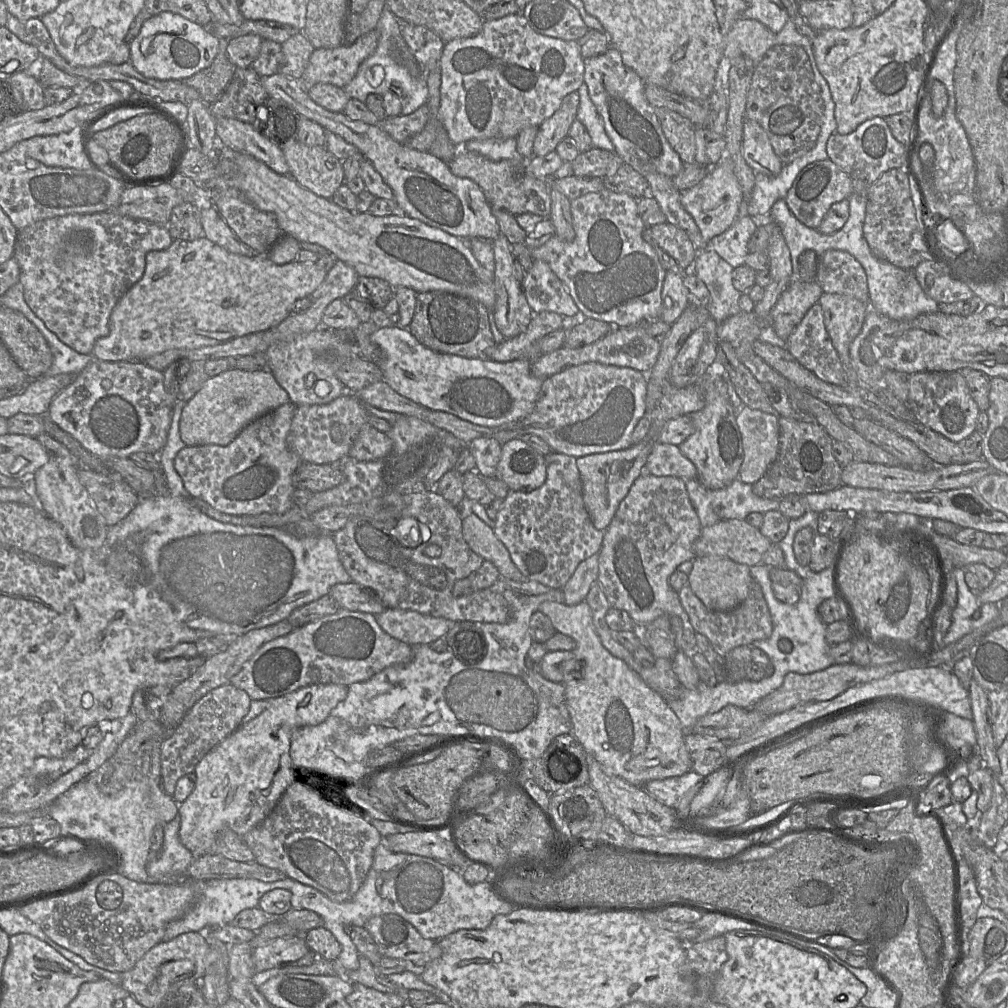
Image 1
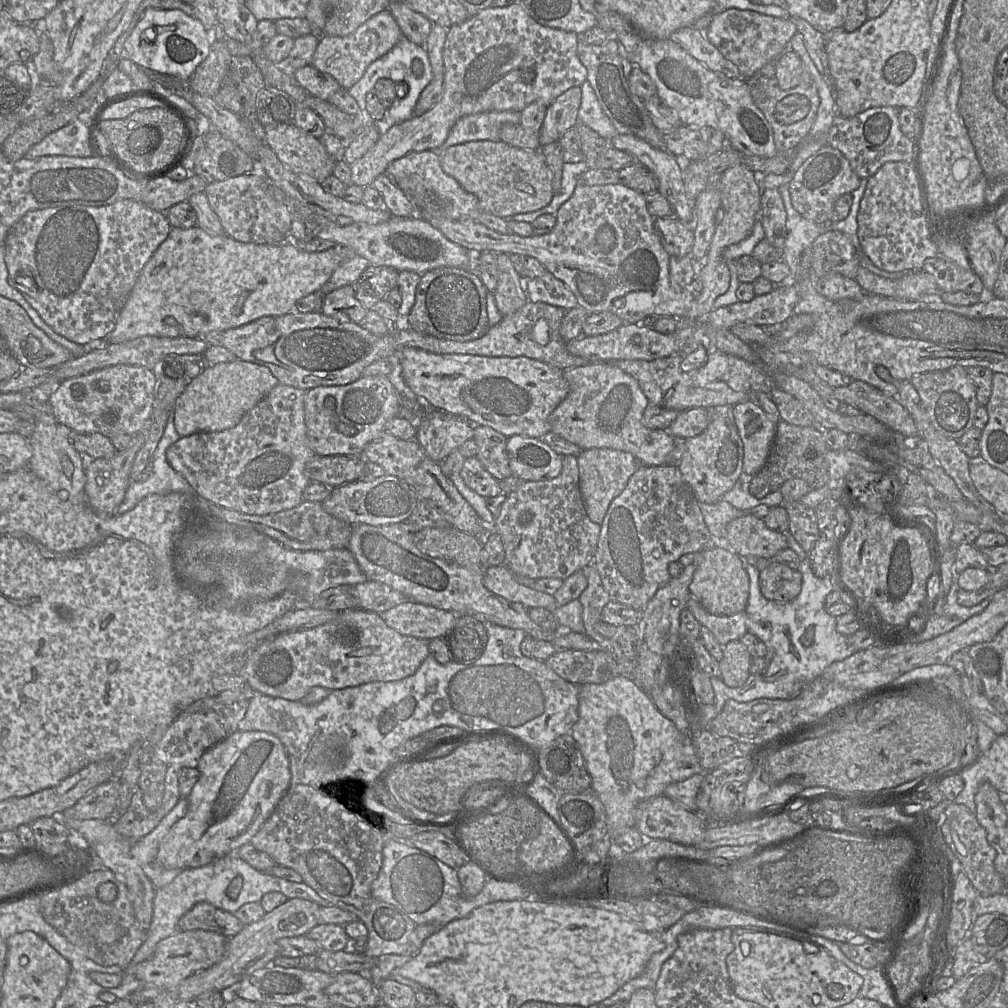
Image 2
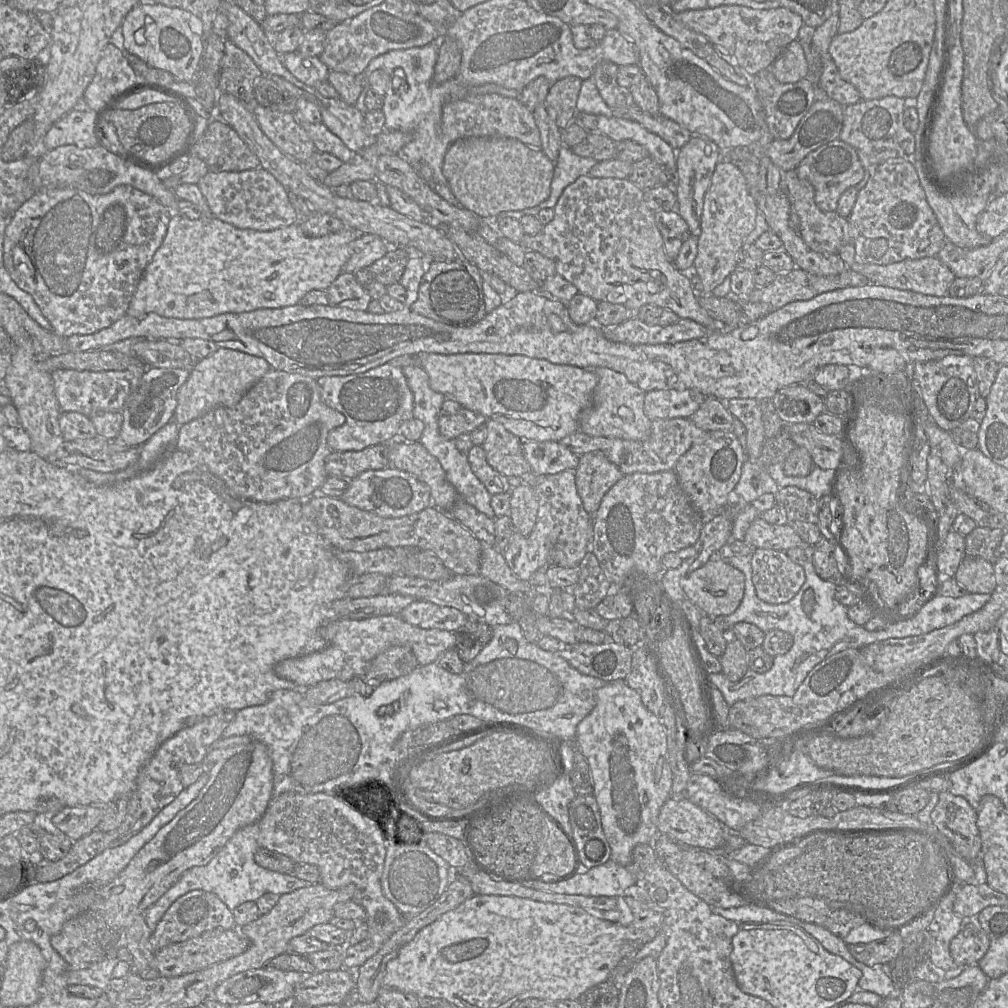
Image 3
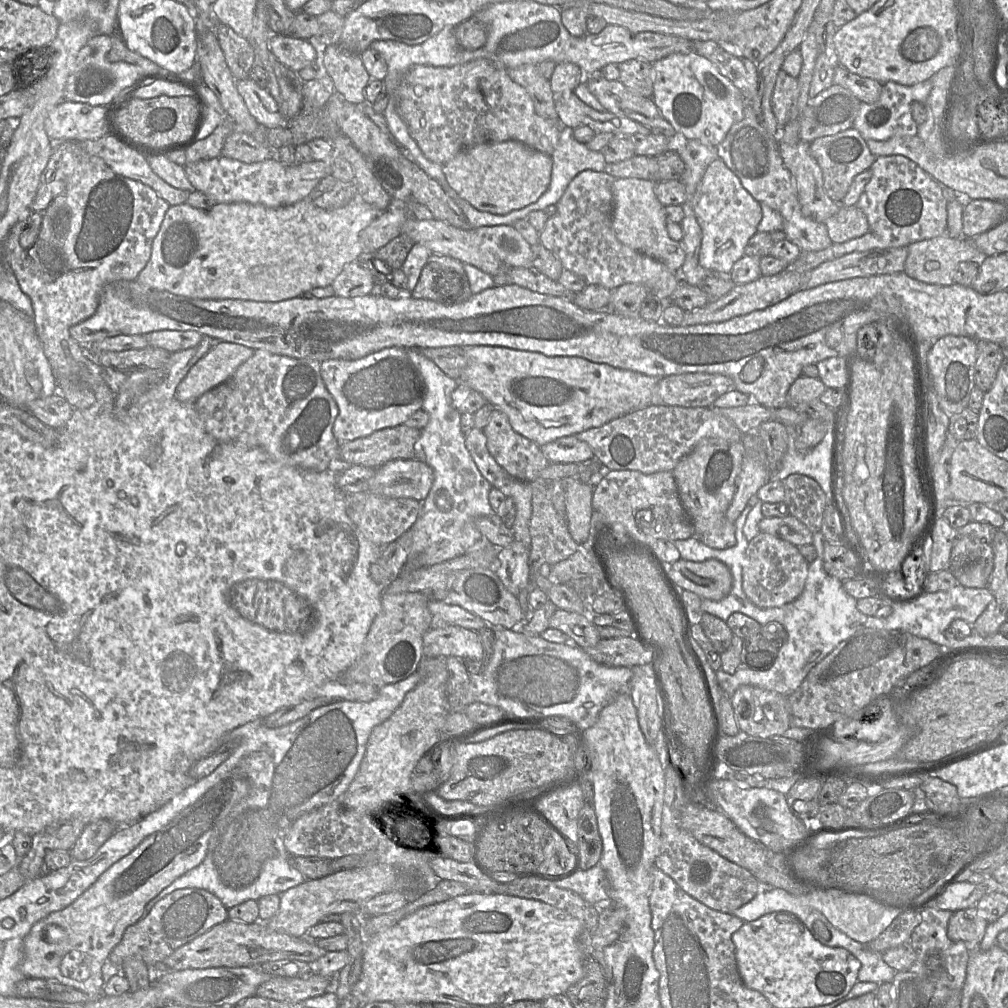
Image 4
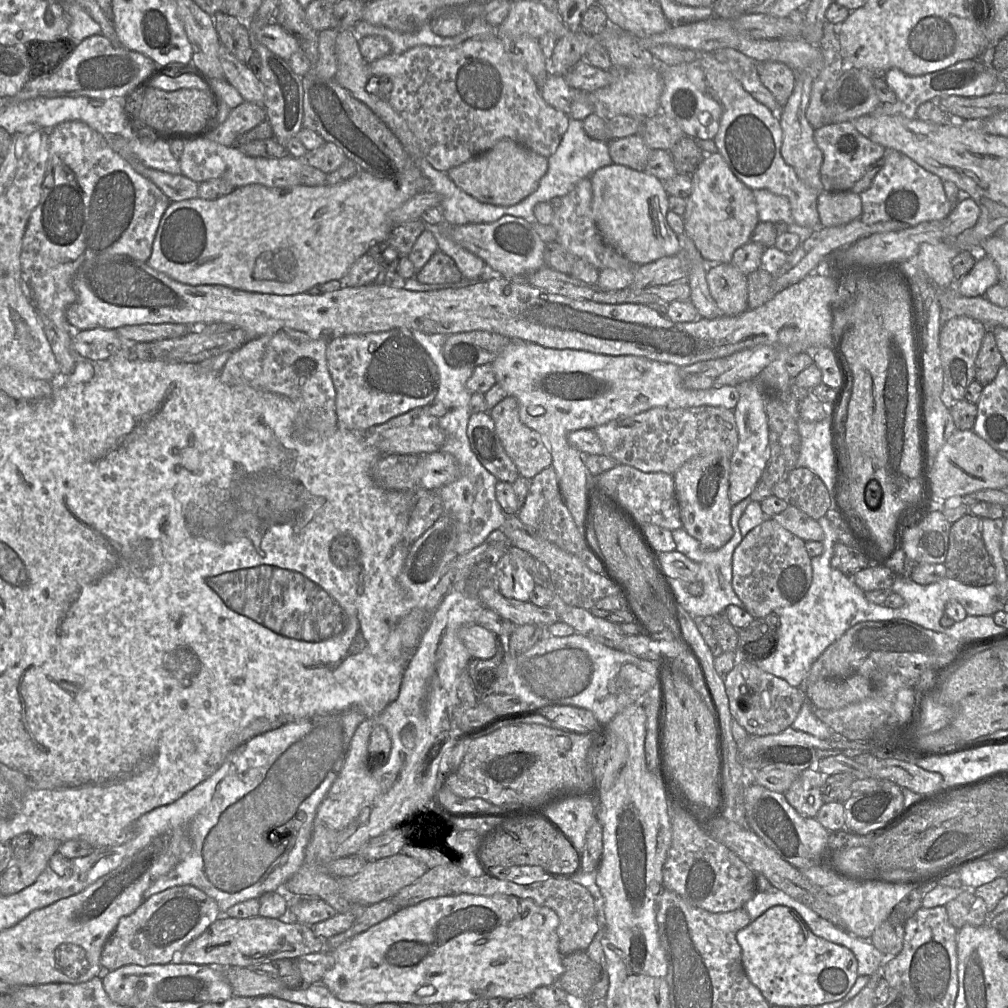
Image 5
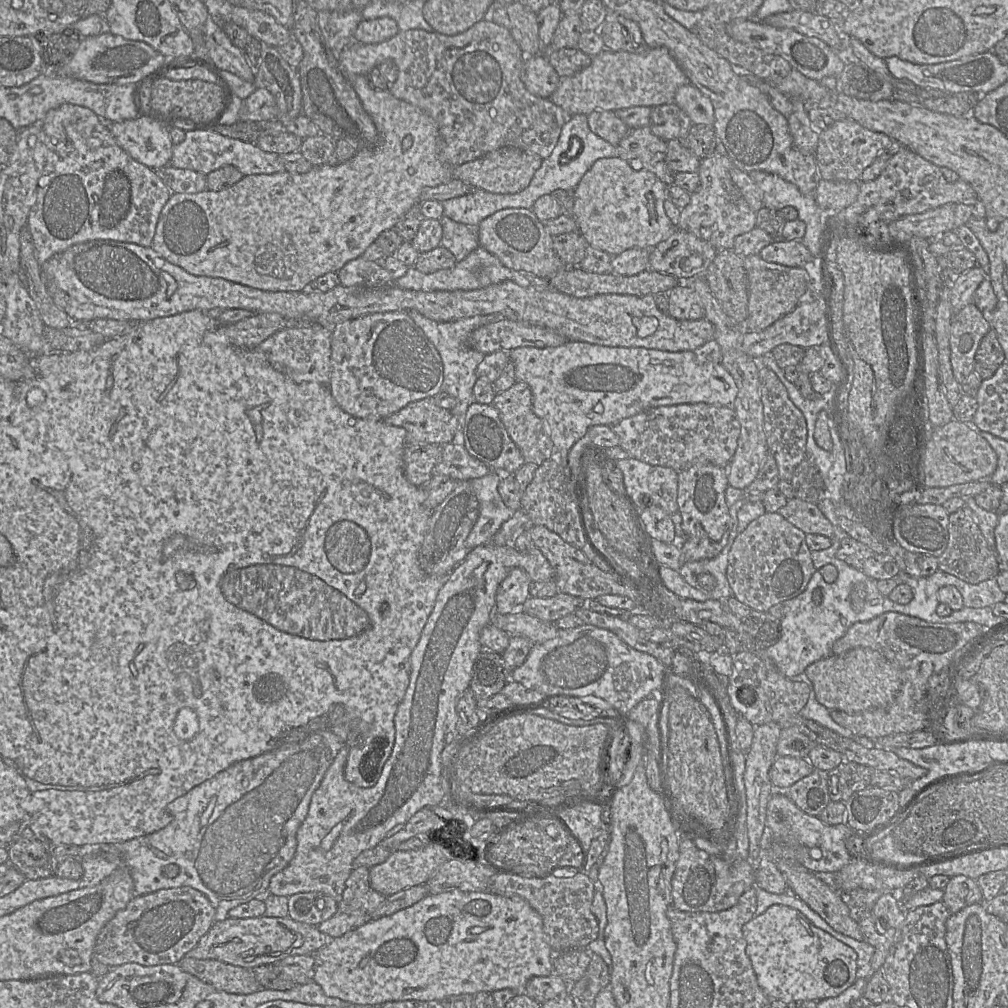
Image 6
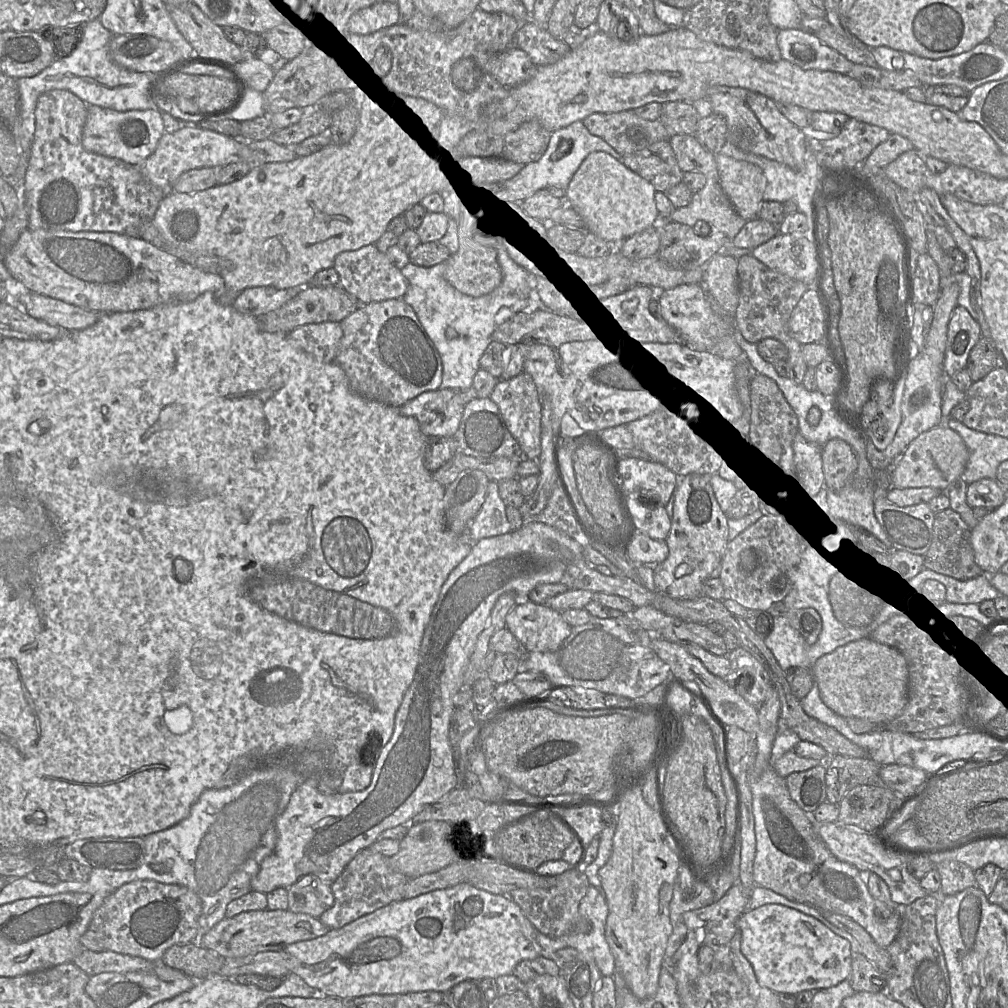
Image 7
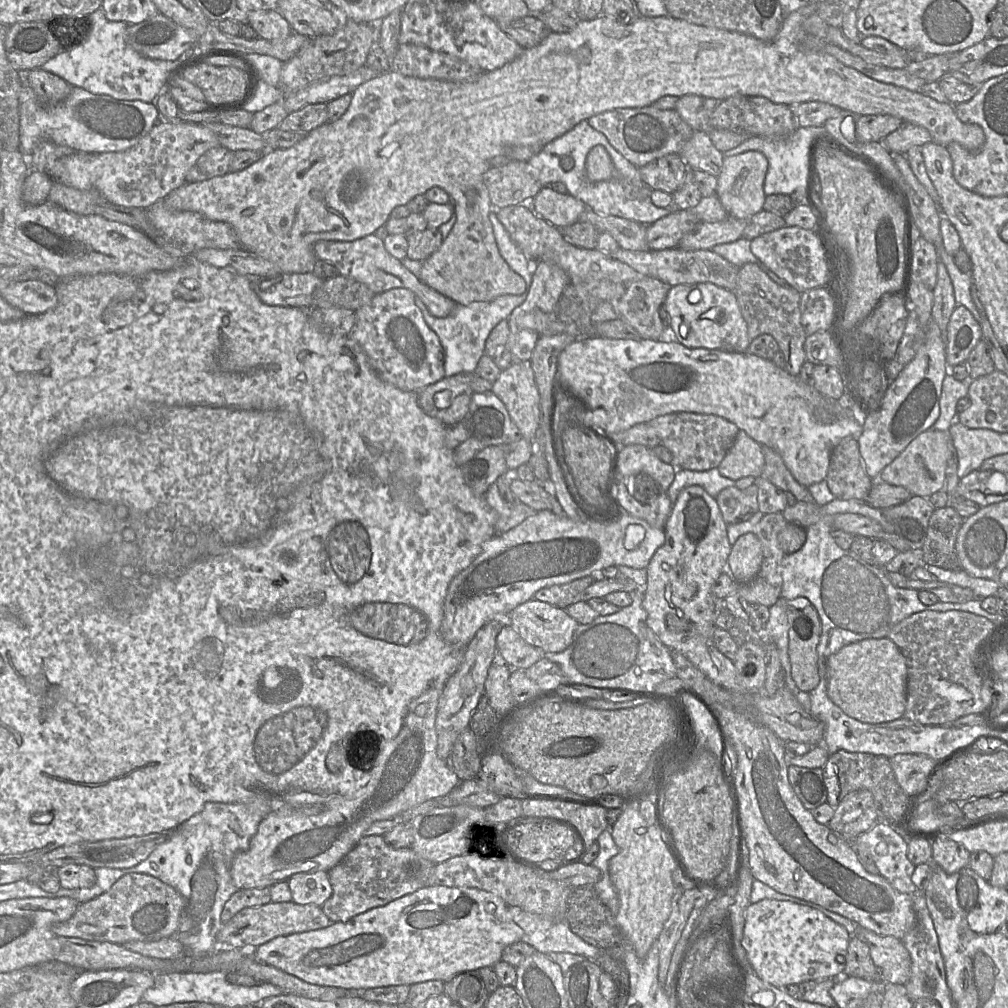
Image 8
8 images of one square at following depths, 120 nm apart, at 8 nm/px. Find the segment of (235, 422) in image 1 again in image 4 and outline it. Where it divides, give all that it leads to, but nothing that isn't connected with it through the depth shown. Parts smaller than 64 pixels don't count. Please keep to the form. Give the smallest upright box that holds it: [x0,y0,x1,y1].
[174,342,253,403]

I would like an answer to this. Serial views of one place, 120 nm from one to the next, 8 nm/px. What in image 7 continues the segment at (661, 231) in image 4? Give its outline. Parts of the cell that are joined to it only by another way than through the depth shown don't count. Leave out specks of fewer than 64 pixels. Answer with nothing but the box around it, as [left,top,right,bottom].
[566,151,661,245]

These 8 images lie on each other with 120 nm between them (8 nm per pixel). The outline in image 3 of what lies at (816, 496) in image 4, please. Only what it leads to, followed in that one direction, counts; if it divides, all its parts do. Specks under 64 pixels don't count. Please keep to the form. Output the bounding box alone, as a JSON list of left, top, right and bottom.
[776,486,822,546]

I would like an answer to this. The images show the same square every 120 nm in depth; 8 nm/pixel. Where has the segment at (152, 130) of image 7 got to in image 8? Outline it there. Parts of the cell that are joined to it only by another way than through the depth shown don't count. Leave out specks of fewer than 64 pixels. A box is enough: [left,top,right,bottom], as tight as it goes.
[19,84,160,158]

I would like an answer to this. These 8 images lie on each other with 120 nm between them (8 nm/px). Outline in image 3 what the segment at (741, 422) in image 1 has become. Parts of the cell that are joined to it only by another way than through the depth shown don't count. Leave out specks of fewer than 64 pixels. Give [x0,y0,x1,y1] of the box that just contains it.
[725,399,766,461]

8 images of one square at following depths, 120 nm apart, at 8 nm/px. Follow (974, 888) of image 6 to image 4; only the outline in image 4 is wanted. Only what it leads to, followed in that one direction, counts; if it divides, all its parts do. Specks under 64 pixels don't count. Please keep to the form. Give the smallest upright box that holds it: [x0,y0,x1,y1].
[947,907,988,950]

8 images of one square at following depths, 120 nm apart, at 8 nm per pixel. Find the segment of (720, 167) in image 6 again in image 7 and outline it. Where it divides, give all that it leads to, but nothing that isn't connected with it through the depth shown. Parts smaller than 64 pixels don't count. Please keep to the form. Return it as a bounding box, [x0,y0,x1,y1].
[668,170,746,241]

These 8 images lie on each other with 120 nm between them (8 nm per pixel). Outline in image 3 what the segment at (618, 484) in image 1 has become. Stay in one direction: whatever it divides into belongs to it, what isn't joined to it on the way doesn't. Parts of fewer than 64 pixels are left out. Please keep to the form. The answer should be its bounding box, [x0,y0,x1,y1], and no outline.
[575,451,623,516]

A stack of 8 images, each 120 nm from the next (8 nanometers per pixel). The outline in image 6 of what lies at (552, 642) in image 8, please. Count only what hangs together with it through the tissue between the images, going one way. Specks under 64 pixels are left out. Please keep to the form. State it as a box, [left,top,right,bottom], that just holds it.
[490,612,558,643]

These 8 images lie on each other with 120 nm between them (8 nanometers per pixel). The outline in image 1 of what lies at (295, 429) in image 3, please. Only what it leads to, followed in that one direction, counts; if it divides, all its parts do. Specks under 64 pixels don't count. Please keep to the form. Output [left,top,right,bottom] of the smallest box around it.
[174,401,302,515]

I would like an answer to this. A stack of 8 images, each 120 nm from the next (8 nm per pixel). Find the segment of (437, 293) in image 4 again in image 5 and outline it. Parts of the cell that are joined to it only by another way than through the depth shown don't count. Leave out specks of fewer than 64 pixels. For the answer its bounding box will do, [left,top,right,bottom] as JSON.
[415,250,463,286]

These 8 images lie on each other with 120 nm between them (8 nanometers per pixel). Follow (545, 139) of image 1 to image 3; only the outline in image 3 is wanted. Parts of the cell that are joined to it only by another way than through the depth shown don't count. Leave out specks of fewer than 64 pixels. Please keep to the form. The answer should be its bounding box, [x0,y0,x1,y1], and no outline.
[545,76,581,130]

